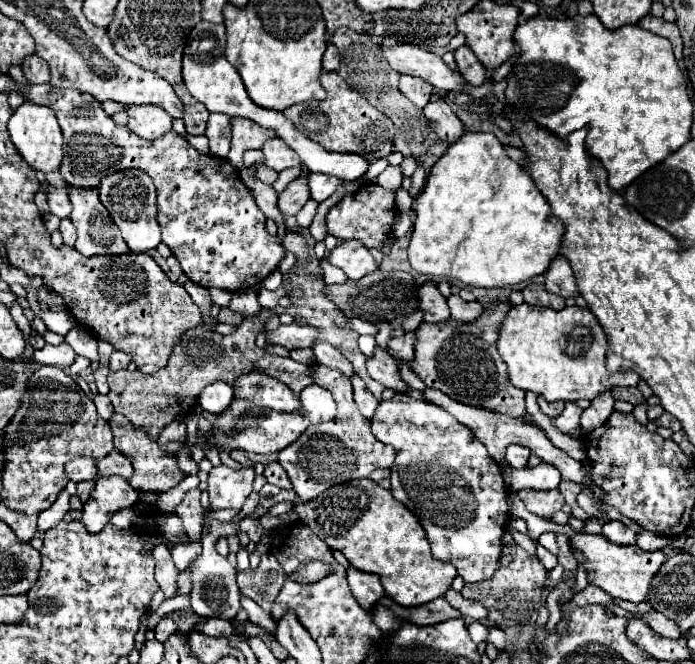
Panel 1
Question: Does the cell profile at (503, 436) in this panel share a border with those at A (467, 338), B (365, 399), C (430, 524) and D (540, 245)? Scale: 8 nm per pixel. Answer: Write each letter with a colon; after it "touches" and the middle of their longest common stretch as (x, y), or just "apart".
A: touches (458, 401)
B: apart
C: touches (466, 426)
D: apart

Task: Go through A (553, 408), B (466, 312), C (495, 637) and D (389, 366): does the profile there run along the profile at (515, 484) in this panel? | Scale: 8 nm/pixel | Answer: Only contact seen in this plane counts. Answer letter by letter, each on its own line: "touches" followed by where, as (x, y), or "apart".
A: apart
B: apart
C: apart
D: apart

